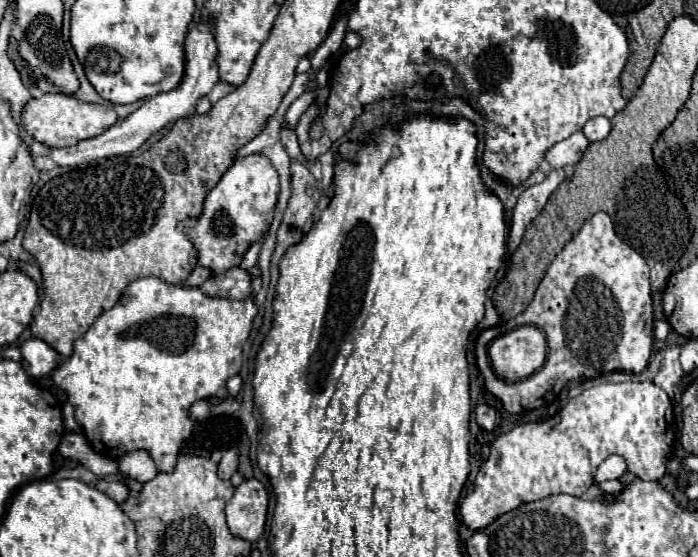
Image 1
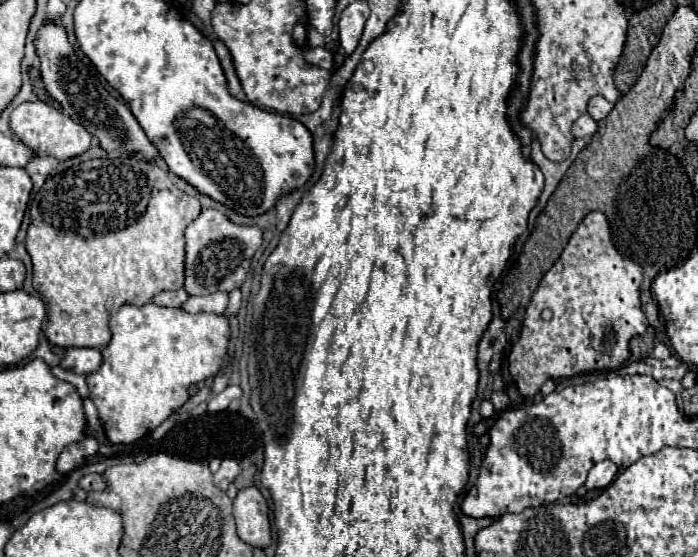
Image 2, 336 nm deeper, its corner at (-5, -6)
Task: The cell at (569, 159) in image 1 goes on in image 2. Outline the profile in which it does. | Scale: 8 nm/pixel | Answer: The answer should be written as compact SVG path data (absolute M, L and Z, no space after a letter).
M588 113L582 115L582 117L572 125L572 135L574 135L574 139L590 137L590 135L594 135L594 131L596 131L596 121L594 121Z

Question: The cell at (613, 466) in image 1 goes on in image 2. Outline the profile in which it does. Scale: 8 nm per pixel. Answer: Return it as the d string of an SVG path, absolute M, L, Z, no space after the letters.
M600 461L590 469L588 479L586 479L586 487L588 489L604 489L614 481L616 473L618 473L618 465L616 463Z

